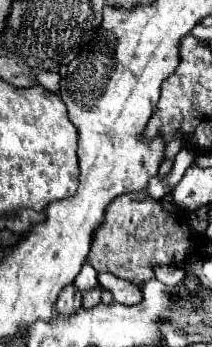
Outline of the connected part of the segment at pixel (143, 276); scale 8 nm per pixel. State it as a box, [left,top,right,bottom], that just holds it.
[86,192,196,288]

